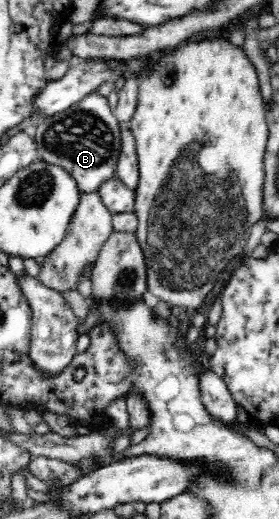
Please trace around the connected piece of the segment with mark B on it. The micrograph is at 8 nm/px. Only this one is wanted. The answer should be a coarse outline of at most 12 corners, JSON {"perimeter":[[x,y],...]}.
{"perimeter":[[98,92],[40,121],[38,159],[81,192],[114,177],[120,127]]}

